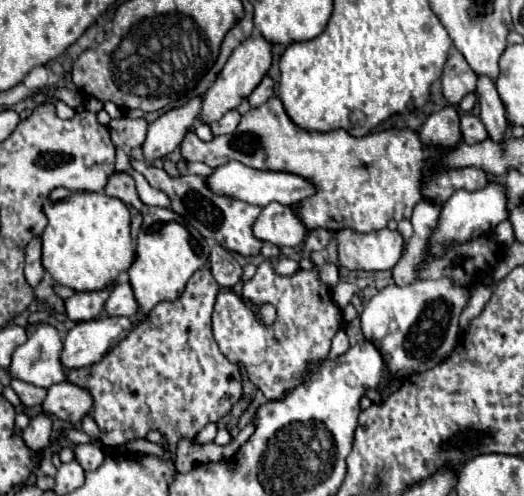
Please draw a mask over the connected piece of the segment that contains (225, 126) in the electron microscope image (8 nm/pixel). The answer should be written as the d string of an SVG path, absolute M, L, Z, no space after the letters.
M230 110L216 124L210 124L210 128L212 128L212 134L214 136L220 136L220 134L234 132L238 124L240 124L240 112L238 110Z

